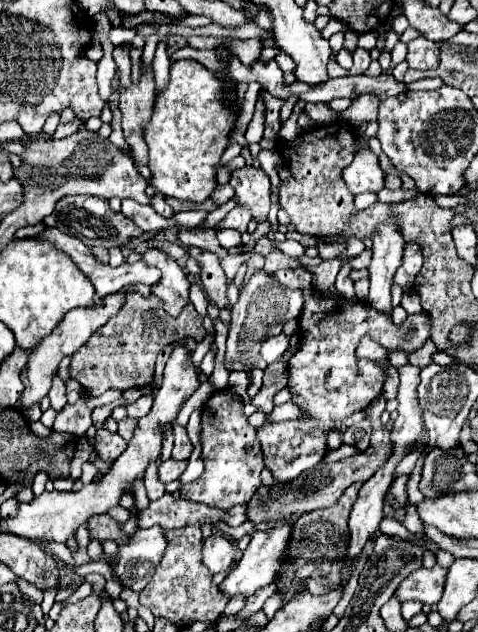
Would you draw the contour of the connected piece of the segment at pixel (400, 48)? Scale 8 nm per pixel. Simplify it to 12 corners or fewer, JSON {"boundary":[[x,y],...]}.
{"boundary":[[398,42],[391,51],[391,66],[383,71],[392,74],[394,67],[404,61],[407,44]]}

